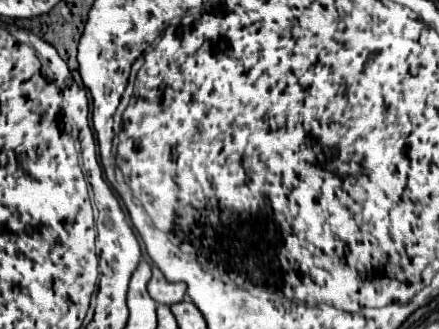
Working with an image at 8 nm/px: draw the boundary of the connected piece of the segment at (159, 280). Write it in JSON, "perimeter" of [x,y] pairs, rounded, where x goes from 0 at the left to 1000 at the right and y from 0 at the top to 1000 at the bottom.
{"perimeter":[[[346,812],[346,848],[337,854],[337,891],[355,921],[396,927],[424,903],[424,866],[387,860],[360,812]]]}

